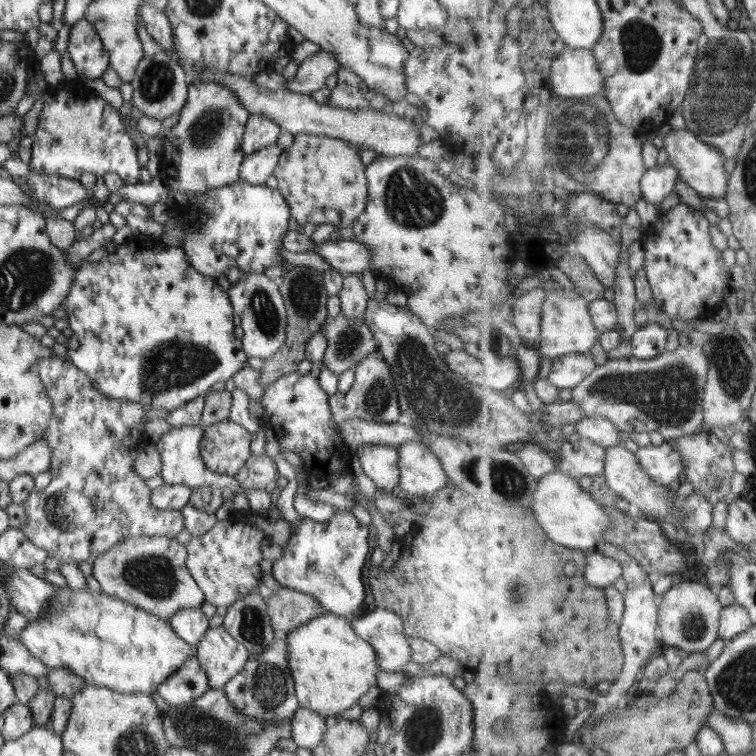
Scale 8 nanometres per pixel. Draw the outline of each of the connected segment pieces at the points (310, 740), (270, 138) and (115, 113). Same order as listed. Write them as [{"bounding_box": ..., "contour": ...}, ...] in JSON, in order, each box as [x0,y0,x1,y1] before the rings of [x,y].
[{"bounding_box":[291,707,327,749],"contour":[[[299,707],[291,719],[292,740],[300,748],[313,749],[324,738],[327,729],[327,717]]]},{"bounding_box":[242,114,282,155],"contour":[[[251,114],[247,120],[242,141],[242,152],[246,155],[276,142],[282,129],[273,120],[261,114]]]},{"bounding_box":[30,81,141,183],"contour":[[[66,81],[51,86],[42,96],[44,103],[31,150],[30,168],[34,173],[58,175],[65,179],[79,179],[81,173],[92,172],[104,176],[116,173],[126,183],[140,181],[141,166],[137,149],[125,131],[119,109],[94,94],[82,94],[66,86]]]}]

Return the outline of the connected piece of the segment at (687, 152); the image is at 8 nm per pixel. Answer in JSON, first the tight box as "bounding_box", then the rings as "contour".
{"bounding_box":[665,129,731,198],"contour":[[[672,129],[665,138],[665,147],[670,154],[670,160],[682,171],[683,178],[706,197],[727,198],[730,192],[731,175],[726,168],[727,154],[715,144],[710,144],[700,138],[693,130]]]}

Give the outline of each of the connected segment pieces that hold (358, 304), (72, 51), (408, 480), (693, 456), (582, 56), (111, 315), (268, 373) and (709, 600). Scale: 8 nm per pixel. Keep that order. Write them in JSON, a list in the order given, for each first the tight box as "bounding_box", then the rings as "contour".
[{"bounding_box":[338,274,369,319],"contour":[[[346,274],[343,277],[343,285],[338,292],[341,300],[341,312],[347,319],[361,319],[367,310],[369,301],[364,284],[362,283],[362,274]]]},{"bounding_box":[67,18,109,79],"contour":[[[85,18],[72,25],[67,52],[82,79],[102,78],[108,70],[109,53],[96,29]]]},{"bounding_box":[396,442,449,498],"contour":[[[406,442],[397,448],[398,484],[396,491],[407,498],[414,494],[431,496],[449,481],[436,454],[418,442]]]},{"bounding_box":[670,431,738,506],"contour":[[[704,431],[696,435],[673,439],[670,444],[674,444],[682,451],[684,462],[686,462],[685,480],[694,484],[695,491],[706,493],[715,506],[734,492],[734,474],[738,472],[734,450],[728,448],[726,442],[722,442],[716,434],[712,431]]]},{"bounding_box":[551,48,609,98],"contour":[[[573,48],[563,51],[564,56],[554,59],[551,76],[555,96],[562,98],[604,95],[609,78],[604,74],[593,49]]]},{"bounding_box":[62,239,247,412],"contour":[[[137,239],[117,246],[117,249],[108,255],[104,255],[97,262],[86,262],[81,264],[75,274],[75,282],[64,299],[63,306],[67,312],[69,327],[74,331],[72,336],[62,339],[62,342],[68,348],[67,356],[71,358],[73,365],[82,370],[90,377],[91,384],[96,387],[96,392],[106,395],[106,398],[112,398],[116,402],[128,402],[128,404],[139,404],[146,406],[150,410],[166,410],[172,412],[186,402],[194,400],[197,396],[208,394],[212,384],[222,382],[233,378],[244,365],[247,364],[247,356],[243,349],[242,341],[236,339],[234,335],[233,306],[229,299],[229,294],[220,289],[217,278],[206,278],[197,270],[191,267],[187,261],[186,255],[181,247],[174,247],[162,242],[150,242],[142,244]]]},{"bounding_box":[261,264,329,390],"contour":[[[289,264],[283,278],[279,281],[278,291],[282,295],[286,309],[286,338],[282,348],[272,357],[265,359],[262,366],[261,385],[266,390],[278,377],[298,370],[298,363],[305,358],[305,344],[321,328],[327,316],[326,300],[329,297],[324,284],[324,277],[314,268]]]},{"bounding_box":[661,580,724,653],"contour":[[[698,580],[677,581],[672,589],[663,595],[661,602],[661,626],[664,634],[664,646],[674,645],[688,652],[705,653],[721,638],[721,620],[724,609],[720,596]]]}]

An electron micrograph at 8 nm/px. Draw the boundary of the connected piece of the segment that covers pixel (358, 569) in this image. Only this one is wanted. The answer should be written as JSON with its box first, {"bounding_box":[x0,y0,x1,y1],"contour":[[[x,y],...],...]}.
{"bounding_box":[272,511,370,617],"contour":[[[350,511],[335,512],[335,515],[325,524],[311,518],[302,518],[300,523],[289,522],[291,536],[288,544],[280,546],[284,555],[273,562],[272,574],[282,587],[302,591],[311,597],[317,598],[326,613],[343,617],[352,617],[364,602],[366,586],[362,583],[362,568],[366,558],[370,557],[368,542],[369,525],[363,525],[356,520]]]}

